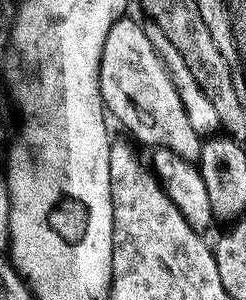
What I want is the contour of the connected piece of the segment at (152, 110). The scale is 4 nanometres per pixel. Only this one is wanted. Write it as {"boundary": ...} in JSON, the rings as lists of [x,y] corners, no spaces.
{"boundary":[[[124,18],[109,30],[99,67],[99,89],[104,109],[112,117],[115,115],[140,145],[168,148],[185,160],[198,161],[203,140],[189,123],[185,106],[181,106],[181,98],[177,98],[177,90],[140,21]]]}

